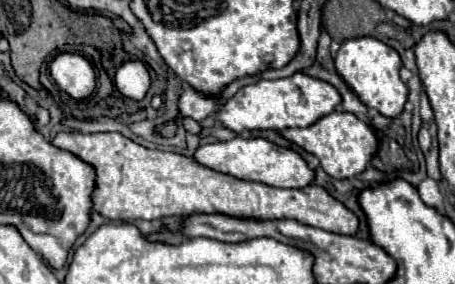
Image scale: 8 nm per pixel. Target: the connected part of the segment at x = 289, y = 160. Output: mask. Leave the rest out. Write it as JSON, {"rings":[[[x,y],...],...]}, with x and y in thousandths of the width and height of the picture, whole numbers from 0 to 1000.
{"rings":[[[512,486],[499,500],[473,500],[473,507],[446,507],[429,535],[429,563],[446,570],[446,585],[516,613],[534,634],[578,641],[609,662],[670,662],[692,634],[692,599],[675,585],[675,570],[640,521],[618,521],[582,486]]]}

